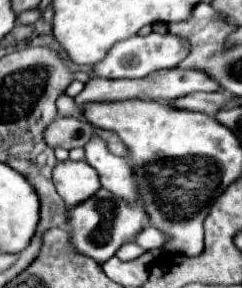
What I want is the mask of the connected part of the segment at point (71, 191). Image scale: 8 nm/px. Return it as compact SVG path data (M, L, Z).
M58 162L54 168L54 184L58 194L66 200L68 208L82 204L100 190L98 172L86 162Z

